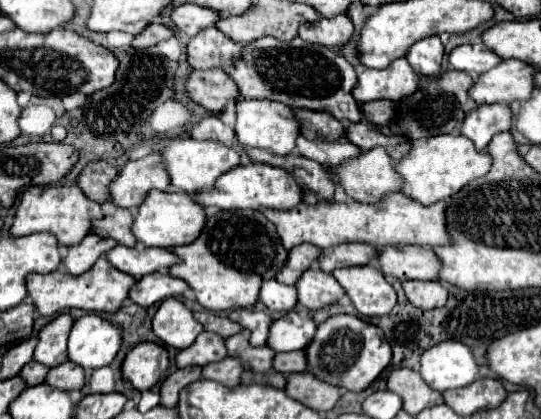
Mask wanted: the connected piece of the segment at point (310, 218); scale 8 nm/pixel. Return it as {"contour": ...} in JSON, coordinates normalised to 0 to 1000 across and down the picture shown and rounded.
{"contour":[[[717,463],[699,487],[665,487],[665,482],[599,482],[569,492],[555,482],[540,501],[484,501],[499,530],[510,535],[514,563],[529,597],[540,597],[551,582],[573,578],[595,597],[610,597],[640,578],[677,578],[699,592],[706,587],[821,587],[832,582],[832,558],[824,558],[824,477],[813,477],[795,492],[780,492],[750,463]]]}

